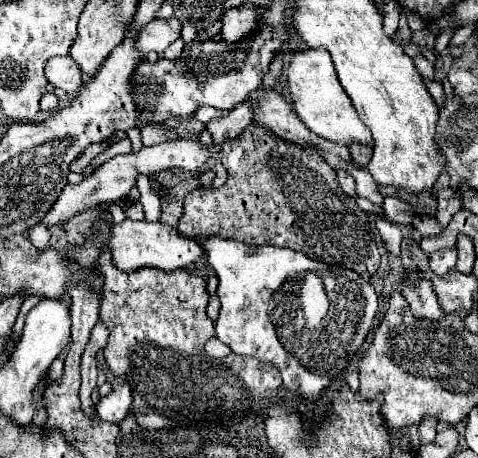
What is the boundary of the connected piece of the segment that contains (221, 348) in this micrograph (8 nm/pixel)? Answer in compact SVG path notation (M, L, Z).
M215 336L207 341L204 349L209 356L215 359L222 359L231 353L231 349L224 343L221 343Z

